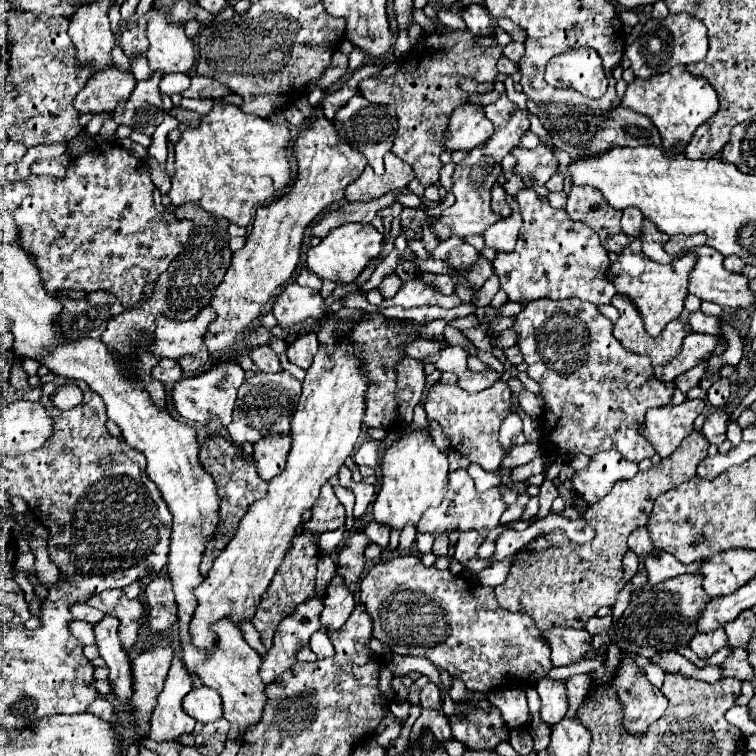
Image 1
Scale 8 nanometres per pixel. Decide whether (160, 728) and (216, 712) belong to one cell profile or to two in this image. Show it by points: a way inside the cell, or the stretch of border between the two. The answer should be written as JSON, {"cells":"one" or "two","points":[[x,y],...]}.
{"cells":"two","points":[[193,688],[185,696],[182,705],[186,715],[191,716],[196,721]]}

